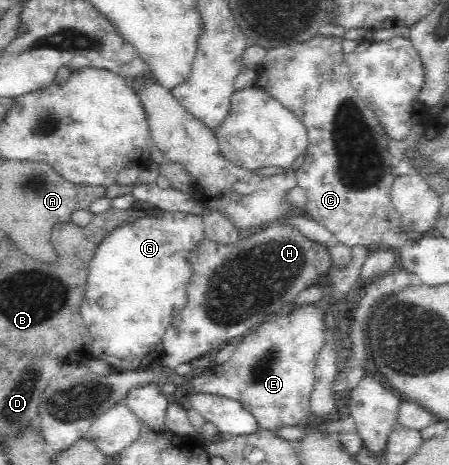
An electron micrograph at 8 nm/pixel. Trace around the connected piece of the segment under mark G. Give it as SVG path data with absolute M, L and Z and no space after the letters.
M170 212L166 213L164 217L143 217L137 219L135 222L128 222L122 226L118 226L108 237L103 239L103 242L97 247L91 262L89 263L89 273L87 275L87 291L85 301L82 303L81 314L86 326L88 326L91 335L91 353L89 357L104 359L108 365L114 369L128 369L140 370L146 369L154 359L163 357L164 350L161 345L163 335L172 321L172 317L180 311L182 305L185 303L185 284L189 279L188 262L184 262L184 254L182 251L188 251L190 247L201 236L204 236L204 221L202 215L188 212Z

